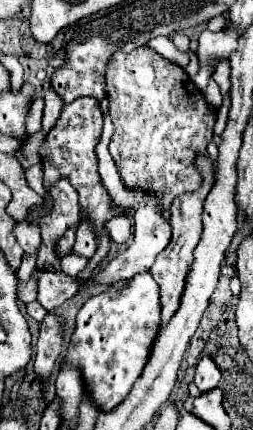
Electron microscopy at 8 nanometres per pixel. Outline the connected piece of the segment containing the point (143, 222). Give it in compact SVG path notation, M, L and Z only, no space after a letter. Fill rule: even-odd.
M104 115L104 131L102 131L102 137L100 137L100 143L98 143L98 151L96 151L98 153L98 161L100 161L100 177L102 177L102 183L108 189L108 193L110 193L114 203L132 205L134 207L134 225L136 227L134 227L132 245L124 253L120 253L116 259L112 259L108 263L108 267L94 277L98 283L106 283L106 285L116 283L116 281L124 281L124 279L132 279L134 275L138 275L142 271L150 271L150 267L154 265L156 255L170 243L170 223L162 215L162 207L158 207L158 199L154 199L154 195L150 195L148 191L134 191L134 187L126 187L122 183L122 177L120 177L116 165L114 165L114 159L108 153L110 127L112 127L110 115Z

